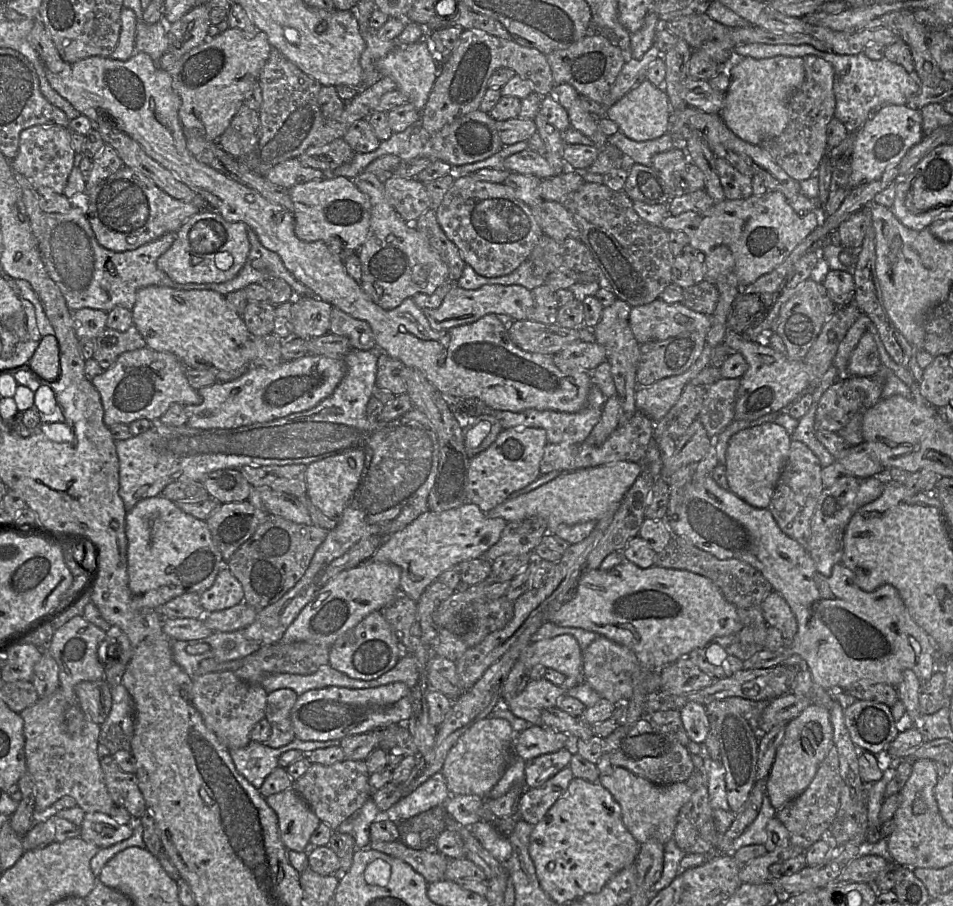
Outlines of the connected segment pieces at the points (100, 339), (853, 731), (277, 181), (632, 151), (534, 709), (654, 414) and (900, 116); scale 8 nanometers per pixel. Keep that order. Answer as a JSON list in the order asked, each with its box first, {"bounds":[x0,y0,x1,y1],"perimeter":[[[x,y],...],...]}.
[{"bounds":[92,324,147,370],"perimeter":[[[132,324],[126,331],[105,328],[95,338],[95,350],[92,356],[102,369],[106,370],[124,352],[146,347],[147,344]]]},{"bounds":[844,700,899,756],"perimeter":[[[857,700],[856,703],[844,710],[845,726],[849,736],[860,751],[869,751],[878,756],[884,756],[888,745],[899,734],[891,708],[887,705],[871,700]]]},{"bounds":[264,158,325,189],"perimeter":[[[291,158],[272,167],[264,177],[275,185],[289,189],[314,179],[323,179],[325,173],[303,165],[297,158]]]},{"bounds":[607,131,677,166],"perimeter":[[[620,131],[607,137],[607,142],[618,148],[630,163],[645,166],[652,165],[652,158],[655,154],[668,151],[677,146],[669,132],[657,139],[646,141],[634,141]]]},{"bounds":[503,678,564,726],"perimeter":[[[541,678],[529,680],[523,691],[503,703],[516,717],[532,725],[541,726],[541,713],[555,707],[564,695],[563,690],[553,683]]]},{"bounds":[635,345,713,423],"perimeter":[[[706,345],[699,359],[683,374],[672,376],[647,387],[638,387],[635,404],[639,412],[654,423],[661,420],[678,401],[684,387],[710,364],[713,348]]]},{"bounds":[849,105,922,187],"perimeter":[[[886,105],[868,119],[855,132],[853,151],[850,156],[851,175],[849,187],[867,185],[881,177],[888,166],[898,165],[907,152],[922,138],[922,115],[919,110],[905,105]]]}]

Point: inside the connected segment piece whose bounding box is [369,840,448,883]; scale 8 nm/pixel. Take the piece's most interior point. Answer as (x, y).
(429, 863)

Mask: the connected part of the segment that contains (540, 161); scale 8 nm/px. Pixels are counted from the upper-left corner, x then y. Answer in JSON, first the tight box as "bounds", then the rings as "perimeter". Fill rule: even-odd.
{"bounds":[502,149,557,179],"perimeter":[[[530,149],[523,150],[507,157],[502,167],[510,172],[523,175],[534,175],[545,179],[557,175],[556,170],[546,158]]]}

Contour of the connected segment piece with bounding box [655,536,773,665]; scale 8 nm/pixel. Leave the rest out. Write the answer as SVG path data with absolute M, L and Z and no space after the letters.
M672 536L665 549L656 555L655 565L661 568L690 571L710 579L720 589L725 599L736 607L742 623L741 630L728 636L716 637L711 643L719 644L727 654L739 658L746 665L751 664L756 654L766 649L769 625L762 604L773 591L773 587L759 570L737 559L719 560L678 536Z

